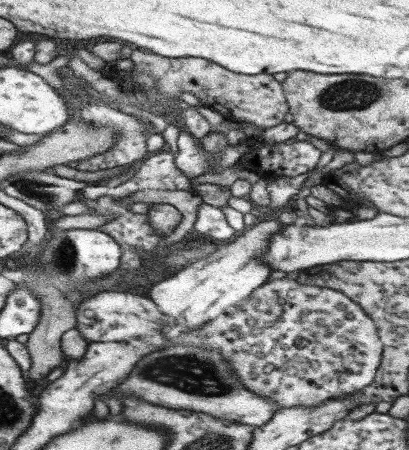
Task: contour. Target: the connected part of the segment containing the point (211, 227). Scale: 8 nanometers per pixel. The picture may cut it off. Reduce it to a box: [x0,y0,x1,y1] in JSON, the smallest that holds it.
[189,202,236,241]

